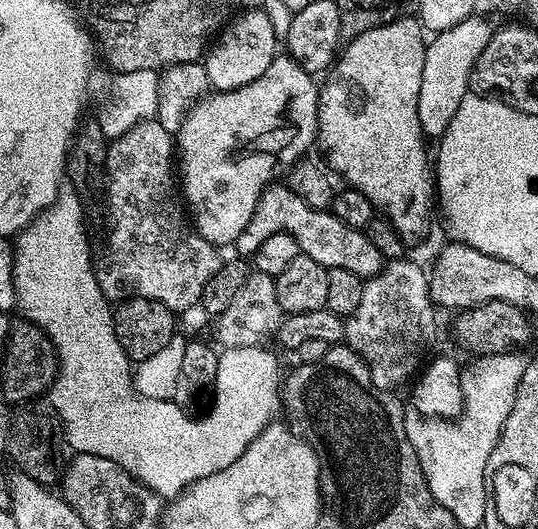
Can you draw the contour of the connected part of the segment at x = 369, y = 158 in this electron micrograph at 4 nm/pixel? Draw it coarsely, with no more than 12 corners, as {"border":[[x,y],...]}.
{"border":[[416,17],[344,43],[316,149],[406,243],[429,230]]}

